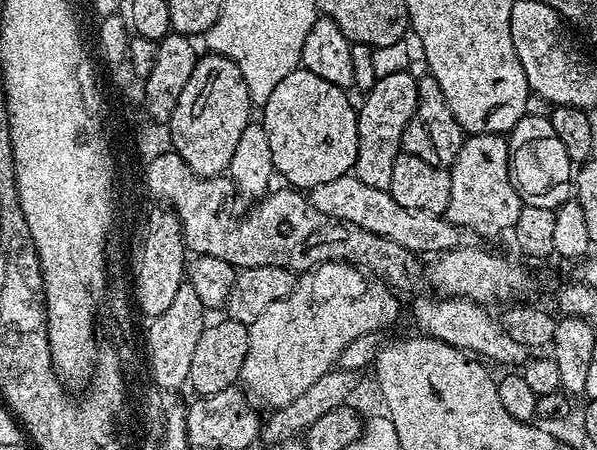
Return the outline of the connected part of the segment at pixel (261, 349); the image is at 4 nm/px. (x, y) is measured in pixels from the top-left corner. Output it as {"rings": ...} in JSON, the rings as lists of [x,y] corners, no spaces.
{"rings":[[[324,262],[306,277],[310,276],[303,282],[301,279],[288,296],[268,304],[268,308],[264,308],[264,312],[260,312],[260,316],[249,323],[248,356],[244,360],[240,382],[269,408],[292,404],[296,396],[308,392],[308,388],[312,388],[320,376],[332,369],[344,348],[352,344],[356,336],[378,334],[398,318],[398,302],[393,298],[395,295],[381,281],[369,282],[366,279],[369,277],[357,266],[351,266],[348,262]]]}

